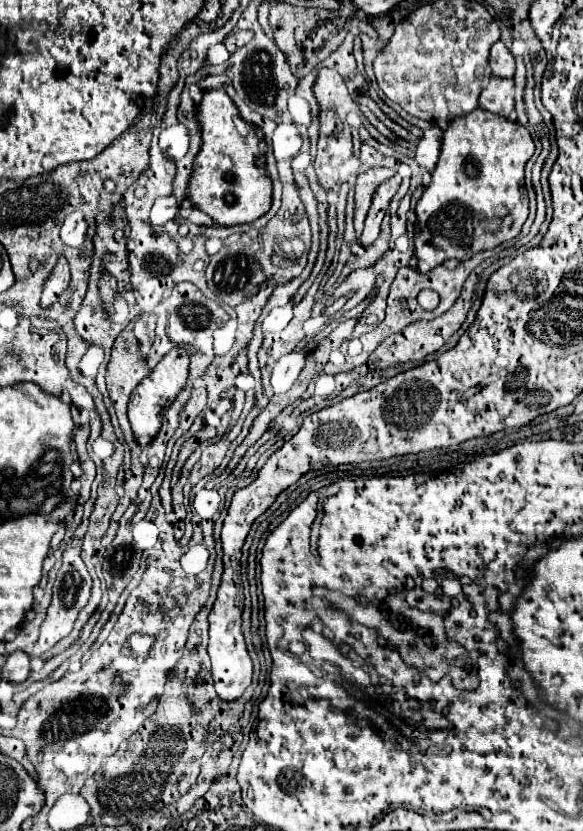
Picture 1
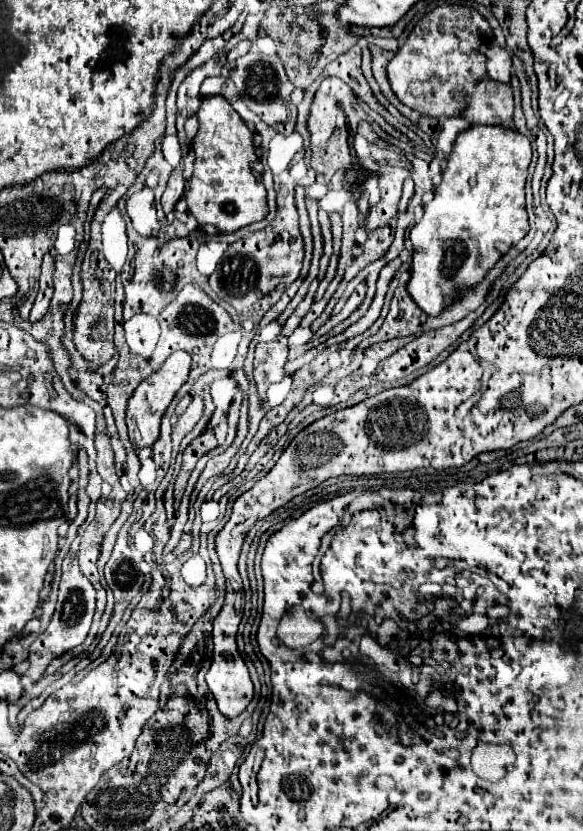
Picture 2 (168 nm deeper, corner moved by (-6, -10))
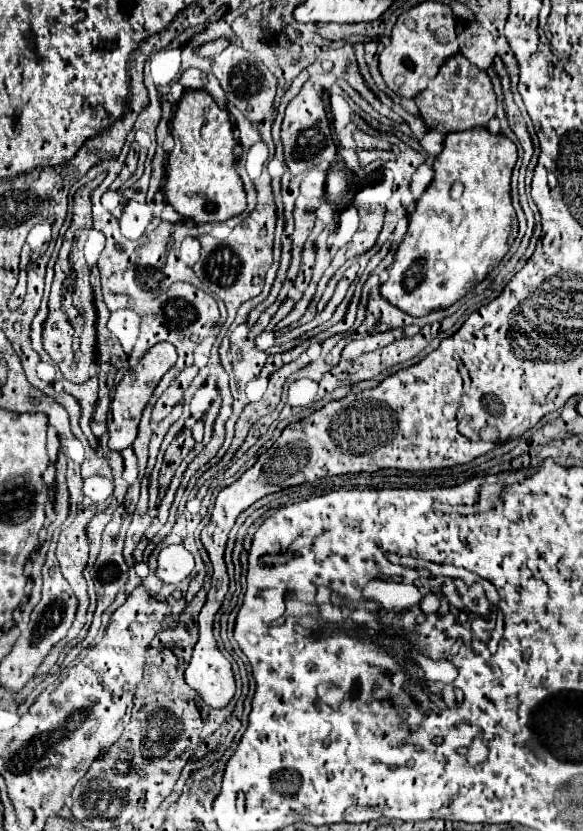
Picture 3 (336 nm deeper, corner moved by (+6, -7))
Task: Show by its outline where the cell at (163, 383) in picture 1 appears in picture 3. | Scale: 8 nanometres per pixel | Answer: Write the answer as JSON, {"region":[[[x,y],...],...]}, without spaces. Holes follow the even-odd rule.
{"region":[[[157,342],[141,360],[137,366],[129,368],[129,372],[123,376],[123,380],[117,384],[115,388],[115,396],[111,400],[109,412],[107,412],[107,432],[109,432],[109,448],[111,450],[125,450],[133,444],[133,440],[137,438],[137,426],[141,420],[141,412],[145,408],[145,404],[149,402],[155,386],[159,384],[161,376],[175,364],[177,360],[177,352],[175,346],[171,342]]]}

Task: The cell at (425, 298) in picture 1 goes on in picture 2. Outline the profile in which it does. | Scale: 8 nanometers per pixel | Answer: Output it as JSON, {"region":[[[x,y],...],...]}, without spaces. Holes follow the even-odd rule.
{"region":[[[471,125],[457,135],[447,159],[447,169],[443,171],[443,181],[435,189],[433,201],[425,205],[421,221],[415,223],[409,235],[413,243],[413,271],[407,289],[413,301],[427,315],[439,315],[441,309],[449,305],[457,289],[481,283],[485,273],[503,257],[503,253],[527,235],[529,223],[525,211],[525,179],[531,157],[533,151],[529,139],[519,131],[501,125]]]}

